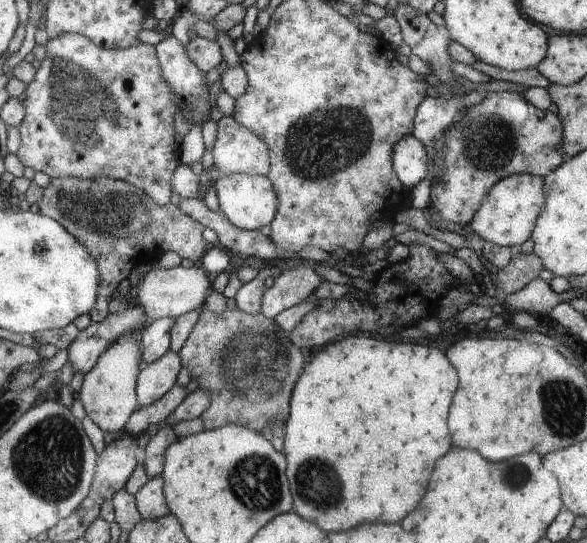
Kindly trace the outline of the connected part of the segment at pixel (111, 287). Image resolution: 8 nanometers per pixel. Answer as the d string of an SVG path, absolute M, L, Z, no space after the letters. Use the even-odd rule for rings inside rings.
M97 175L90 179L74 176L54 178L44 189L38 205L40 214L50 216L61 223L62 227L67 228L97 260L101 285L99 286L98 302L90 311L92 322L101 322L108 317L110 314L109 303L118 289L118 285L123 279L128 278L137 267L151 266L166 252L177 253L181 258L188 258L198 263L211 247L202 236L205 226L198 223L193 217L186 215L177 205L159 204L145 191L112 176Z

